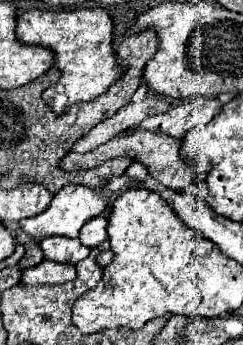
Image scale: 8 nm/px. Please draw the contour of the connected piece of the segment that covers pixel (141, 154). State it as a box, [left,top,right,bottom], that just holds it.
[60,132,198,190]

